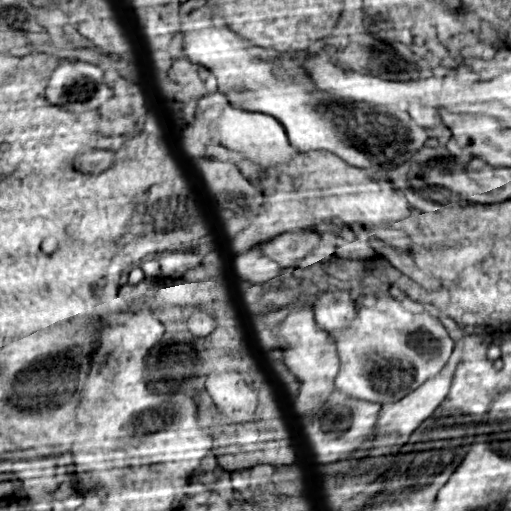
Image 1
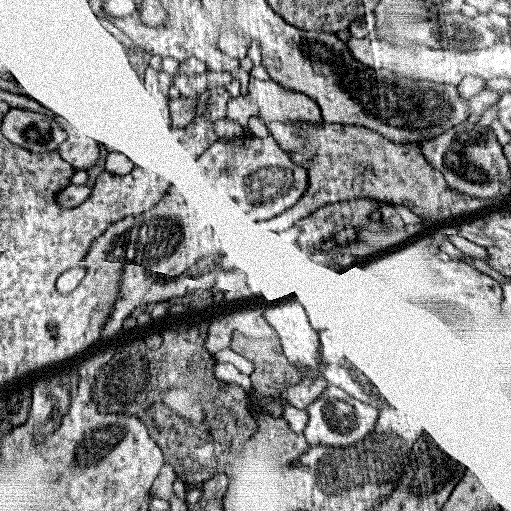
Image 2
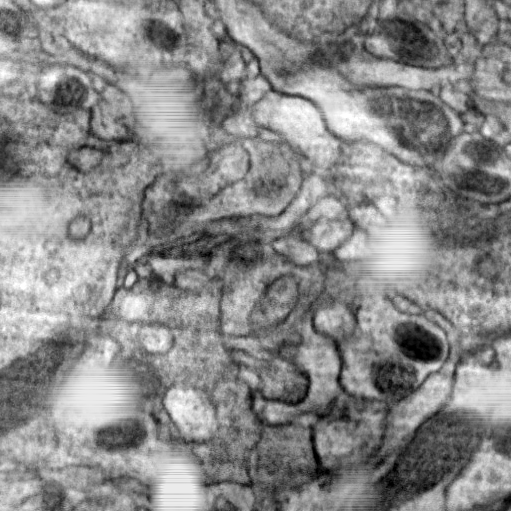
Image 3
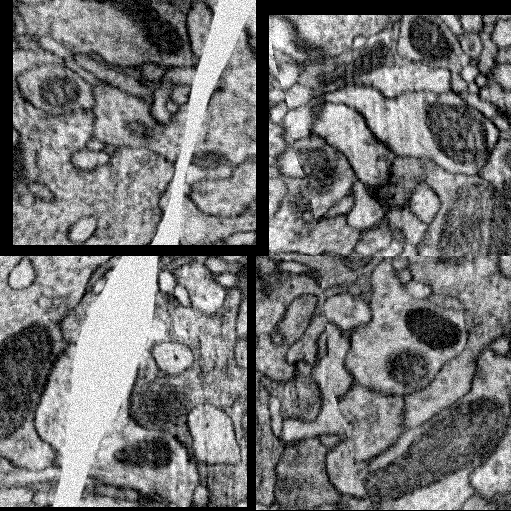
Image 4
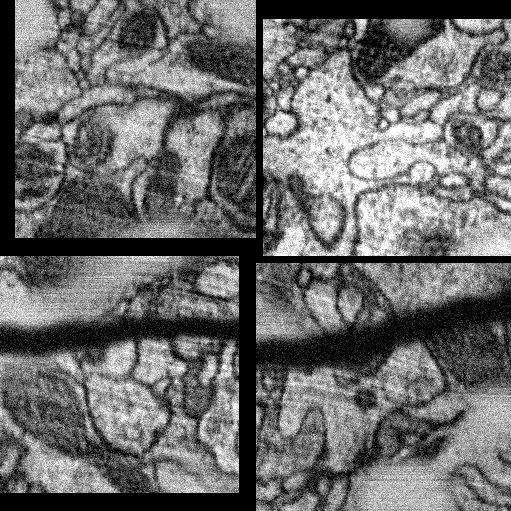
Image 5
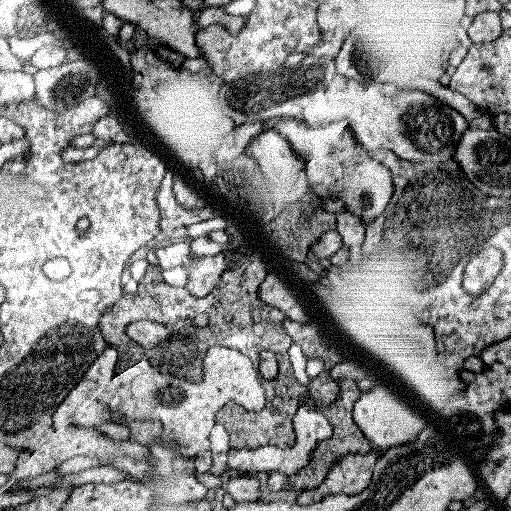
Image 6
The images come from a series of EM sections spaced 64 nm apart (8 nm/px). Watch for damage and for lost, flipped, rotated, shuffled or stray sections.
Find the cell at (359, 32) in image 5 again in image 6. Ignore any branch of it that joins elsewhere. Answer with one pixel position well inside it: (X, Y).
(112, 25)

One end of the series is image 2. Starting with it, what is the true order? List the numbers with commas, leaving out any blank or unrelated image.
2, 1, 3, 4, 6, 5

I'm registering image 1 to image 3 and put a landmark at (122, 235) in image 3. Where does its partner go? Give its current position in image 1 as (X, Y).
(124, 233)

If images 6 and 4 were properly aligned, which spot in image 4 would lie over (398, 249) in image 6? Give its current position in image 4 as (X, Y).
(443, 253)

